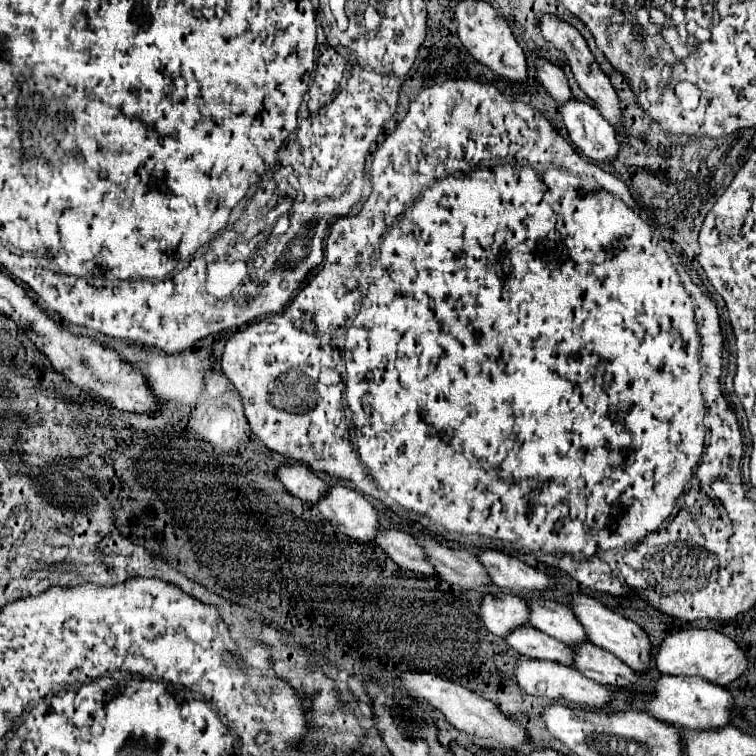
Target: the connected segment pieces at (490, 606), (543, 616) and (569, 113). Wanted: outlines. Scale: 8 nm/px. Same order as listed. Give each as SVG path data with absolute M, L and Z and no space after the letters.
M503 594L503 598L485 596L481 604L481 618L489 632L507 638L515 628L529 624L529 608L523 598L511 594Z
M533 598L529 600L529 604L531 604L531 624L541 632L553 636L555 640L571 648L589 642L583 624L579 624L577 616L569 606L543 598Z
M569 100L563 108L563 122L573 144L593 162L611 164L619 154L619 140L613 126L599 116L597 108L579 100Z

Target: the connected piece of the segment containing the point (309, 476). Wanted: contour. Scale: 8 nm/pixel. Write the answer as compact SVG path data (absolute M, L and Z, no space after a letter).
M283 464L279 468L279 480L281 484L299 500L309 502L309 504L317 504L319 500L323 500L329 492L327 484L315 476L307 466L303 464Z

